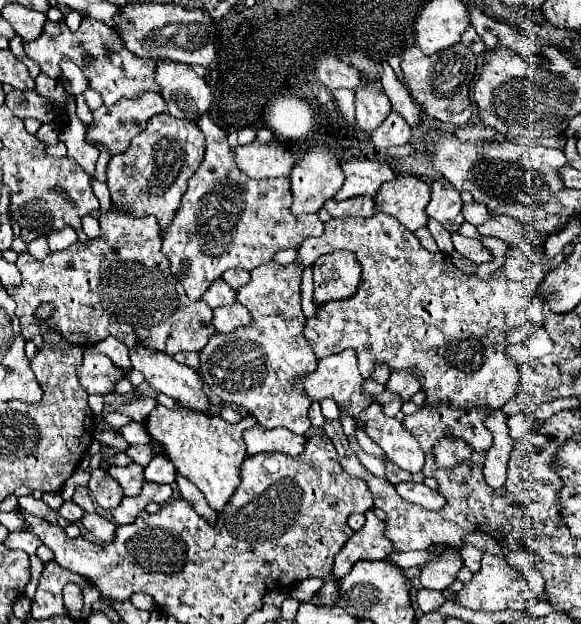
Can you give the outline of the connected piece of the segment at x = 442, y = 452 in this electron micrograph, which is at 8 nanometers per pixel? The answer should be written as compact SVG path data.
M443 438L443 442L439 442L435 446L435 458L437 464L443 468L451 468L459 462L463 462L465 458L471 456L471 448L463 442L463 440L451 440L451 438Z

